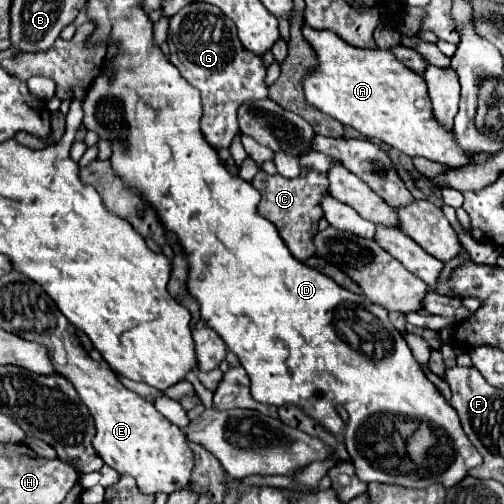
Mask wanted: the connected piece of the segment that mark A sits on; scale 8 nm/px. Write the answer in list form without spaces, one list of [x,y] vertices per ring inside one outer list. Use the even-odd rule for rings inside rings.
[[[307,25],[301,31],[317,55],[317,65],[303,77],[309,105],[331,115],[341,125],[357,129],[367,139],[387,143],[409,157],[419,155],[451,167],[469,163],[469,157],[453,143],[453,133],[433,119],[423,75],[407,69],[391,51],[359,49],[339,39],[333,31],[319,31]]]

